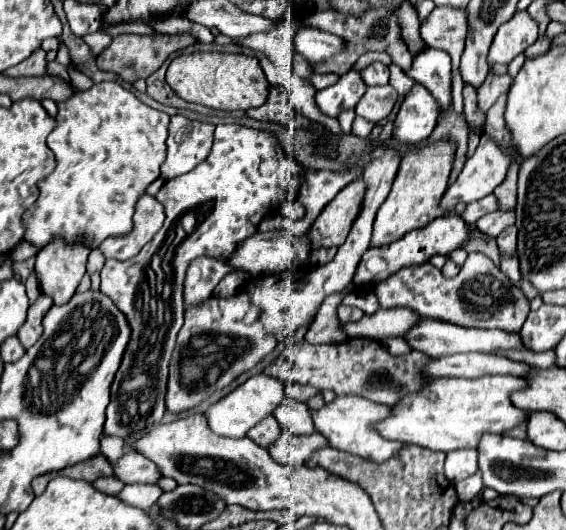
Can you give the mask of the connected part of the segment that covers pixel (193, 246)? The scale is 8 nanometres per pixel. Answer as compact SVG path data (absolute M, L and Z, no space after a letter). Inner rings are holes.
M238 123L218 125L214 133L214 147L210 155L192 171L168 179L160 191L156 193L156 201L162 203L166 219L160 231L154 235L150 243L146 243L140 253L126 261L108 259L102 267L102 285L100 291L108 295L114 305L124 313L130 325L130 341L126 345L122 363L116 371L116 377L110 387L110 405L106 409L104 433L110 437L128 439L136 429L150 427L162 421L166 413L166 381L168 381L168 365L174 351L176 335L184 323L184 273L190 265L190 259L198 255L210 255L214 259L224 259L232 245L242 241L244 237L256 233L258 223L270 213L278 203L288 197L288 191L300 191L304 183L306 169L290 155L284 153L278 137L268 131L258 131L252 127L244 127ZM184 217L192 217L194 223L186 223Z

